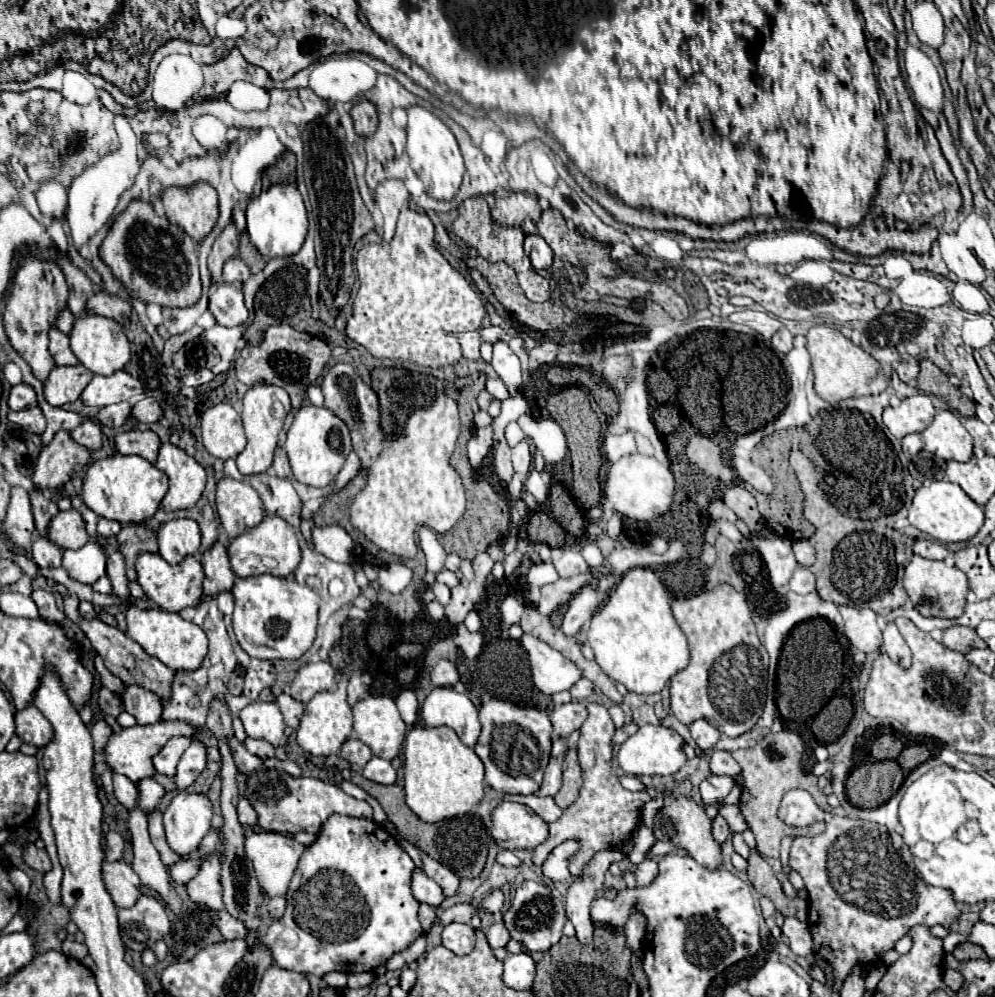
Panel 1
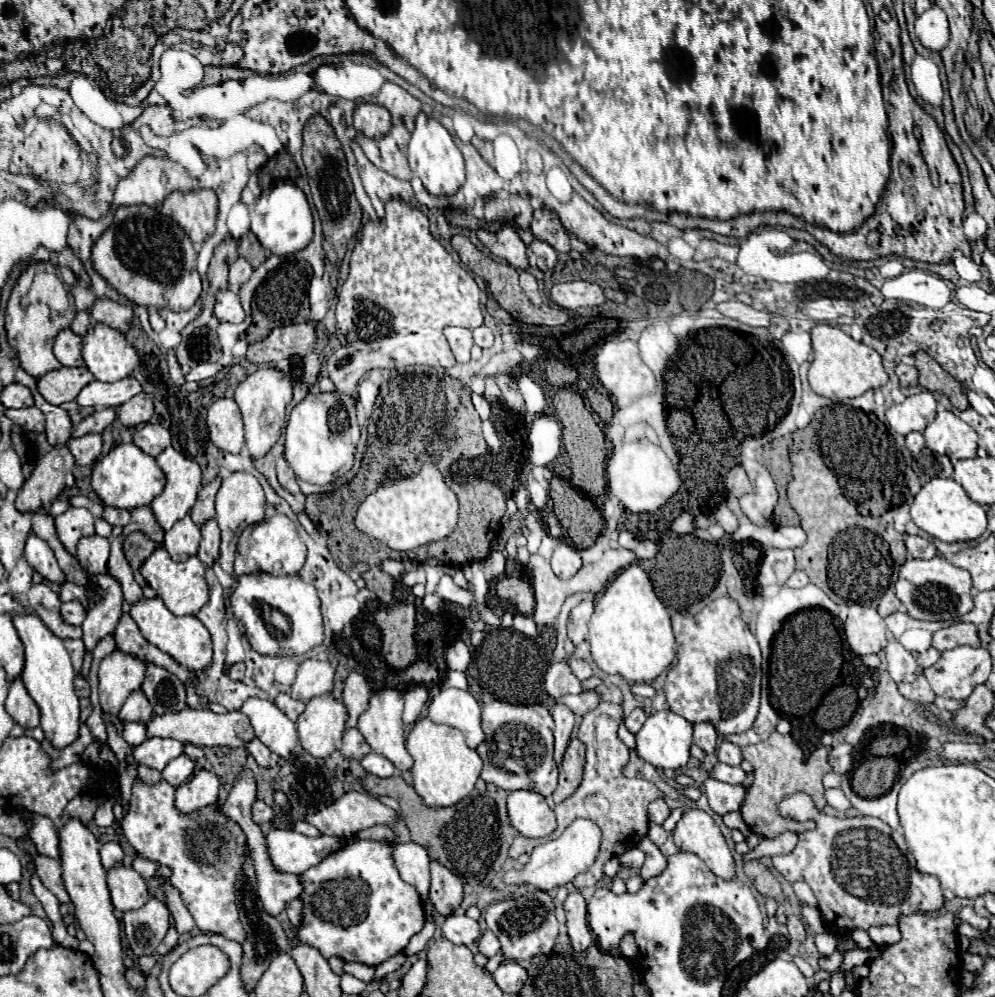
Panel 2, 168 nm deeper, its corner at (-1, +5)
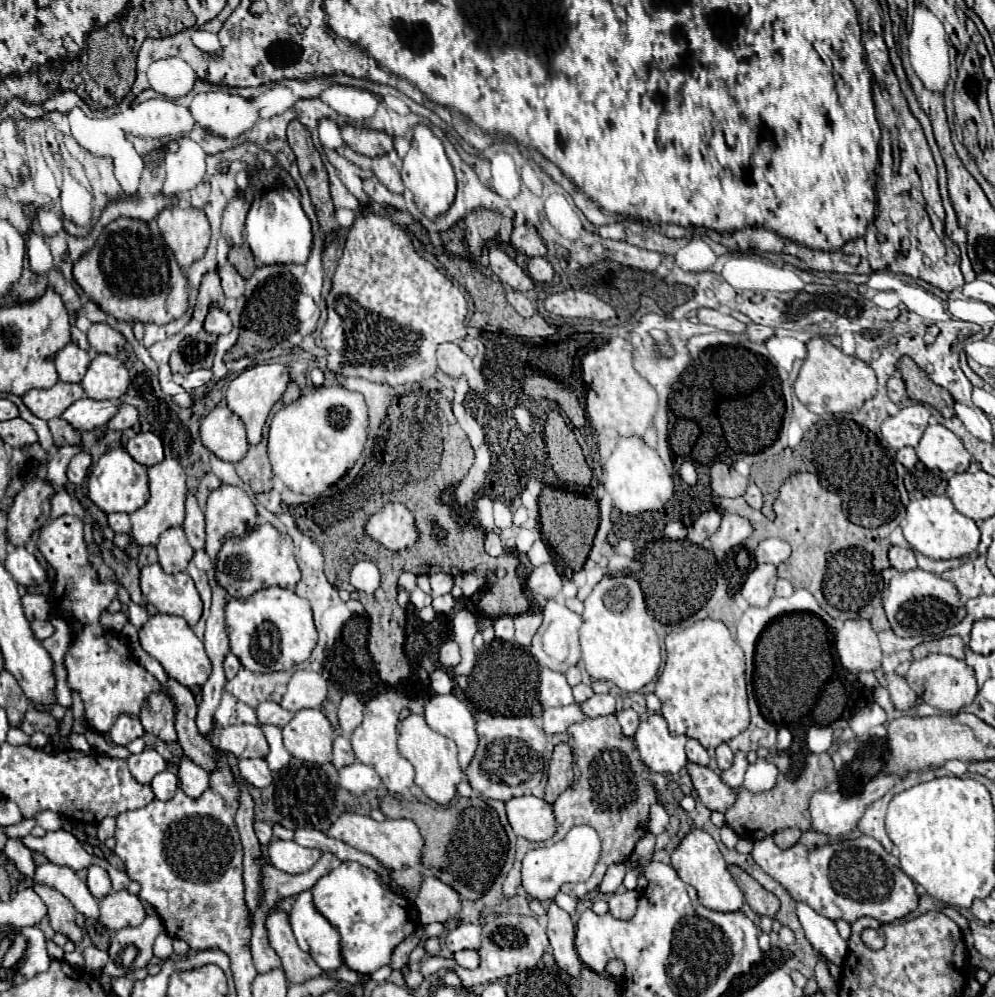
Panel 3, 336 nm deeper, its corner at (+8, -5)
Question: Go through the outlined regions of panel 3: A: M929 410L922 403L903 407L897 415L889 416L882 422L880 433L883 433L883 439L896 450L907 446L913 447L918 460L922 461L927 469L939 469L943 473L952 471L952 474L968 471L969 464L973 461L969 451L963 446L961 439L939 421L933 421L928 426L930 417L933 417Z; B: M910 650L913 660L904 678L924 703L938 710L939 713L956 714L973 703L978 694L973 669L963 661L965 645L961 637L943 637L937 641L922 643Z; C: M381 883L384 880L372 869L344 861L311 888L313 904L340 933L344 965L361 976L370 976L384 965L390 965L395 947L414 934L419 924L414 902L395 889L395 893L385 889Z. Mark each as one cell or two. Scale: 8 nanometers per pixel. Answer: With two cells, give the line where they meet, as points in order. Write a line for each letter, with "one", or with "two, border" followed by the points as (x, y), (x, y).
A: two, border (927, 425), (920, 439), (913, 447)
B: two, border (958, 659), (948, 654), (930, 653), (913, 660)
C: one

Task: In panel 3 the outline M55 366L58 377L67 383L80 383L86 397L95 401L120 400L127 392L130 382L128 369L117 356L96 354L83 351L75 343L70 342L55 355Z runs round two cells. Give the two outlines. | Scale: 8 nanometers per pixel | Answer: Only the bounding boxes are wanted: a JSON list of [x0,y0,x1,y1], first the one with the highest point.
[[55,342,93,383],[80,354,129,401]]

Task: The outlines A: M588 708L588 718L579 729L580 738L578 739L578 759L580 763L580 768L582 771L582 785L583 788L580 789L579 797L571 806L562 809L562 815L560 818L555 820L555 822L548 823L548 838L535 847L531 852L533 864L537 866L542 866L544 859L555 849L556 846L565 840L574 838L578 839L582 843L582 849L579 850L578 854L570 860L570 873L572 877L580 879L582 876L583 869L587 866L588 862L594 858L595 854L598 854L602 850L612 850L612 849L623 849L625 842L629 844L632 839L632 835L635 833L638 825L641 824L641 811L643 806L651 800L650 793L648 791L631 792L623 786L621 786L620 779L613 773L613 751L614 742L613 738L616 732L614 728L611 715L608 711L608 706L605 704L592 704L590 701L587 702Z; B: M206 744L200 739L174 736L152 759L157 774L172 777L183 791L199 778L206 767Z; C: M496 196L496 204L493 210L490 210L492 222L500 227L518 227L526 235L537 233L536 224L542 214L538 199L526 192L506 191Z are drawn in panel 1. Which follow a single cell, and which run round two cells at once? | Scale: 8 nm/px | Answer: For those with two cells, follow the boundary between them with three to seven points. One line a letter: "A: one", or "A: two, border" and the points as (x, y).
A: one
B: two, border (193, 739), (178, 759), (173, 777)
C: one

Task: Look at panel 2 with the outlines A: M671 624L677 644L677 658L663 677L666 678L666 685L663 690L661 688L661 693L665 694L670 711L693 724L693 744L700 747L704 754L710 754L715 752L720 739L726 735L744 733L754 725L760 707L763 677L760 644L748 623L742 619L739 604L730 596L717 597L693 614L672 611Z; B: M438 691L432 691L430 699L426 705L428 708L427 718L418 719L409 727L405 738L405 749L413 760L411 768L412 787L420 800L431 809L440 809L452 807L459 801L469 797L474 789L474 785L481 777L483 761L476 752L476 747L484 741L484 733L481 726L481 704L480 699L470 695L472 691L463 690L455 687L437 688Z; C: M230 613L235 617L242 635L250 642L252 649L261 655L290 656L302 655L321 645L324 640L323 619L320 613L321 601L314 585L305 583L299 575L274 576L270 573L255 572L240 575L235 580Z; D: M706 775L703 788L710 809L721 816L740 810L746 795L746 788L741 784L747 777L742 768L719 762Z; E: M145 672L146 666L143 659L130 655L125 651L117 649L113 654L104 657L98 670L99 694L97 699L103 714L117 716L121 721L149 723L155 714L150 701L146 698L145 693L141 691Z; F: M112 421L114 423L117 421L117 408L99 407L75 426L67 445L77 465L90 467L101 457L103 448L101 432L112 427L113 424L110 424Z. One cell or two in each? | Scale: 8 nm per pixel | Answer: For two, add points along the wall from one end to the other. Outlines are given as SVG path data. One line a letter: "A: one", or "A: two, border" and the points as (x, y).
A: two, border (693, 724), (699, 721), (709, 722), (715, 728), (720, 738)
B: two, border (426, 718), (433, 722), (449, 724), (457, 728), (463, 735), (465, 742), (474, 749)
C: one
D: two, border (706, 777), (713, 777), (716, 780), (740, 785)
E: two, border (140, 690), (134, 691), (123, 702), (117, 715)
F: two, border (100, 433), (86, 432), (82, 436), (72, 438)

